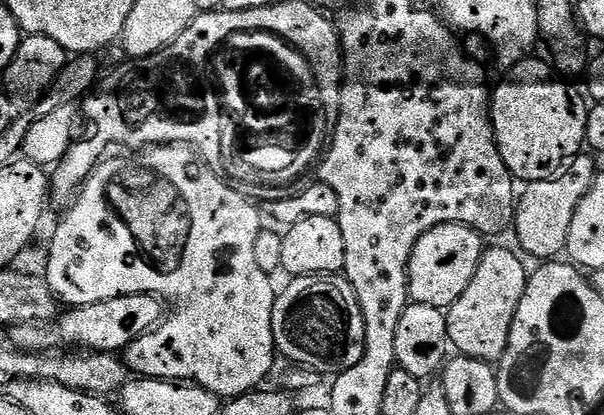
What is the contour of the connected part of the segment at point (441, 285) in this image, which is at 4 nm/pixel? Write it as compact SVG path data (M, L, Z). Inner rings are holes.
M440 224L419 242L415 242L415 250L411 250L409 259L409 299L412 303L423 306L435 306L447 310L467 290L468 283L479 268L481 255L487 247L480 231L467 224Z

